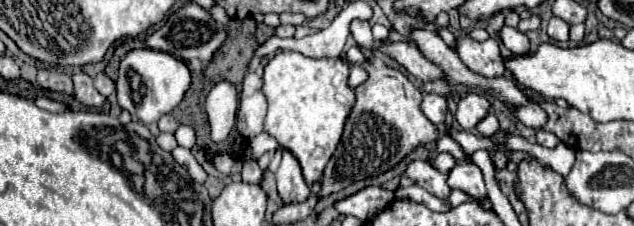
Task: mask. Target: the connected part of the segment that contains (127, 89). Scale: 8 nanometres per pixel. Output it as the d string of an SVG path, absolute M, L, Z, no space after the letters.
M150 48L130 50L118 66L116 78L116 98L120 108L128 110L140 122L150 124L156 122L160 116L172 112L184 98L184 92L190 86L190 70L182 60L174 56Z

